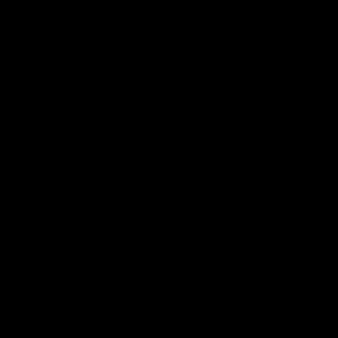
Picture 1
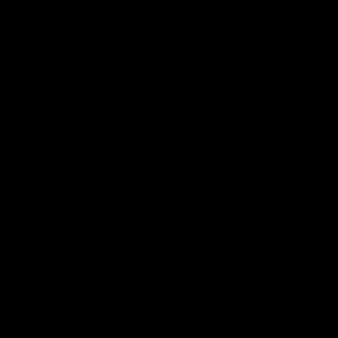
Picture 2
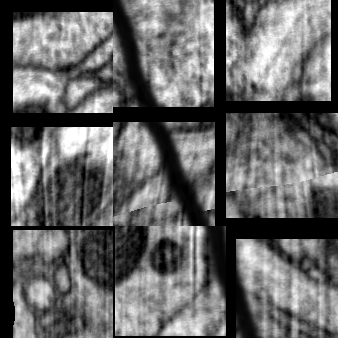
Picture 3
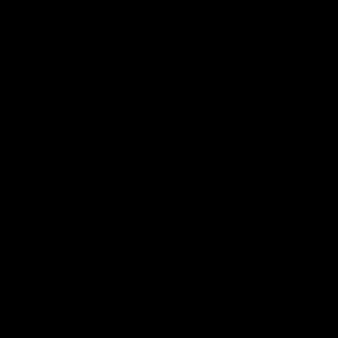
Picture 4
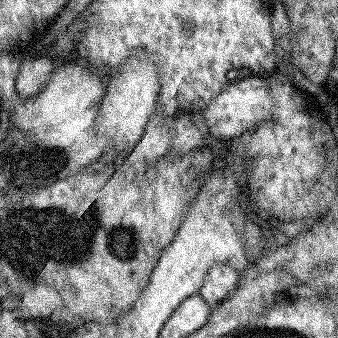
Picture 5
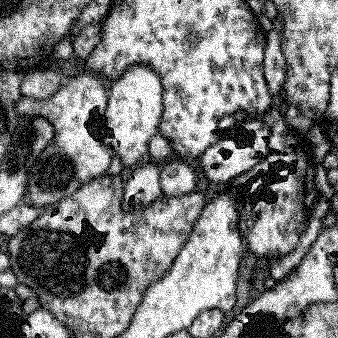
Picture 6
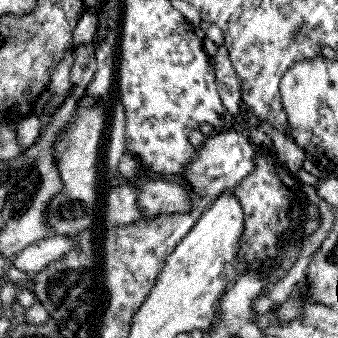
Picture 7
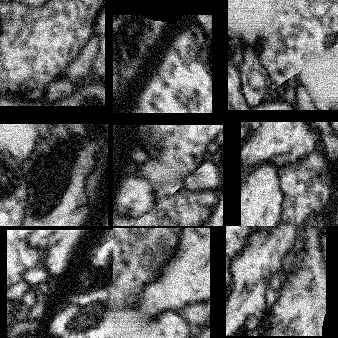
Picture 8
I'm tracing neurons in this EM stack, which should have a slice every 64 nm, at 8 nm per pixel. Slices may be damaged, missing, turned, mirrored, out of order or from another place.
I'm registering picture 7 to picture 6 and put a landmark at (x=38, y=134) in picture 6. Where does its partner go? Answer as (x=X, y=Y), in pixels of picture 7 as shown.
(x=35, y=183)

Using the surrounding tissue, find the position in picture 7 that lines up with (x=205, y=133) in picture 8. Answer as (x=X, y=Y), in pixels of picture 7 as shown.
(x=188, y=124)

